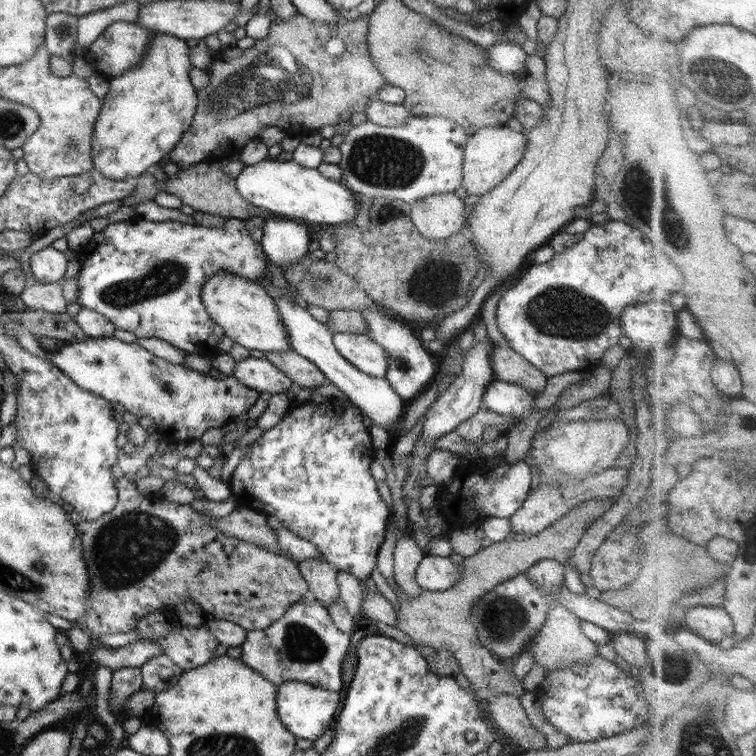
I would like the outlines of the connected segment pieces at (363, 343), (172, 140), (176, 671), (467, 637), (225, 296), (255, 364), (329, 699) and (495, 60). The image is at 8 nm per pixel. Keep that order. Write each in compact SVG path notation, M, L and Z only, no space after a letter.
M334 333L334 346L352 366L376 378L385 378L387 354L384 348L368 339L366 334Z
M158 31L151 32L146 52L137 68L109 79L109 91L104 96L93 132L91 151L94 169L114 180L135 180L142 172L152 170L156 163L163 162L164 157L170 154L190 128L198 106L198 89L194 88L190 80L192 67L187 39Z
M164 653L153 656L140 666L143 689L152 690L154 694L172 688L182 676L183 670L174 664Z
M621 494L612 496L611 498L592 499L584 502L580 502L578 506L572 508L564 516L561 516L558 520L555 520L548 528L545 528L538 534L532 536L513 536L513 538L505 539L504 541L498 541L492 543L490 546L480 549L478 554L469 556L461 563L461 577L459 581L448 590L444 591L429 591L429 590L417 590L420 591L420 596L414 598L408 596L409 589L394 587L394 592L399 600L400 611L397 612L398 622L396 628L402 630L404 634L407 634L414 642L418 642L424 647L431 647L432 649L444 649L453 652L456 656L457 663L462 669L462 672L468 678L468 682L472 684L473 691L476 698L482 702L482 704L488 701L488 697L498 694L512 694L515 697L520 698L524 692L528 692L523 688L522 680L517 680L510 666L503 660L500 660L491 653L480 641L477 639L475 628L469 623L467 619L469 617L473 604L481 598L481 596L498 586L501 582L507 579L514 578L519 574L525 573L531 566L534 566L539 560L555 560L566 564L568 562L573 548L578 544L578 541L582 538L585 530L596 520L605 510L606 504L615 501Z
M221 269L202 285L201 301L210 318L224 329L232 342L248 350L262 350L264 353L291 349L288 329L282 325L274 298L260 283Z
M251 356L235 363L233 375L247 387L271 394L289 390L293 382L269 360Z
M290 680L278 686L276 692L276 713L286 728L294 737L315 742L318 738L330 729L333 729L333 722L338 714L342 696L338 692L331 692L324 688L317 688L309 683Z
M500 41L487 47L487 65L502 74L521 74L528 54L516 43Z

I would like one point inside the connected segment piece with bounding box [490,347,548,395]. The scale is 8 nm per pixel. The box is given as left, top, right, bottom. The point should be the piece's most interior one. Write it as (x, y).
(507, 365)

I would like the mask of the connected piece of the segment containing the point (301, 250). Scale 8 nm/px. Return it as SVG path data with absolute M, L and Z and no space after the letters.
M268 218L262 226L262 240L260 246L263 248L264 255L268 257L278 268L284 272L286 268L290 268L292 264L300 262L304 256L308 256L311 252L309 248L310 230L304 222L299 220L285 218Z

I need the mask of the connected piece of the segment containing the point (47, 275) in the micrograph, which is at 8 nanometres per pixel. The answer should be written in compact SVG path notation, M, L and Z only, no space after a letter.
M48 245L31 256L30 270L39 283L53 283L66 276L67 262L64 252Z

